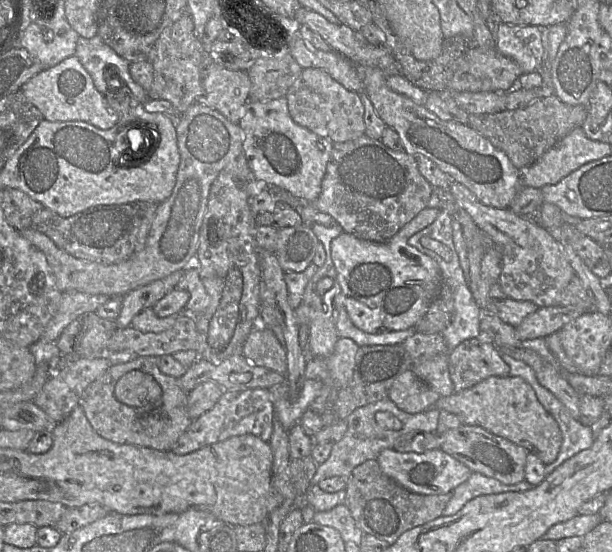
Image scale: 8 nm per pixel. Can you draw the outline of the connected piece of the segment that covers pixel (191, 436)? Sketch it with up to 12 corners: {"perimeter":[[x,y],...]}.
{"perimeter":[[269,390],[224,391],[171,451],[186,455],[231,437],[269,442]]}

